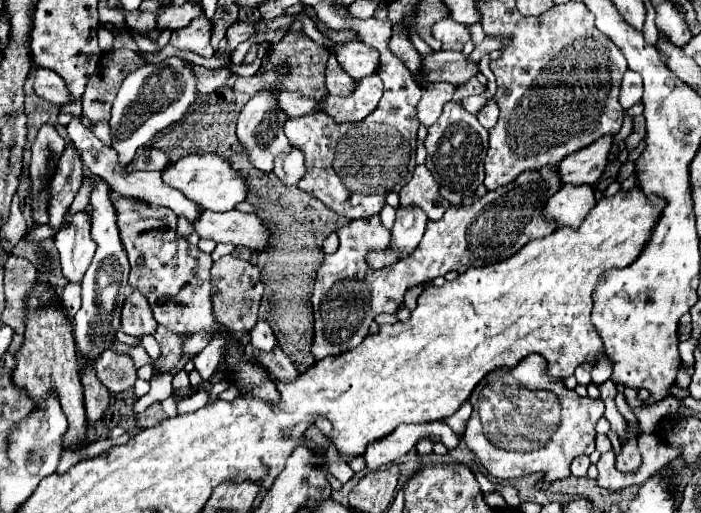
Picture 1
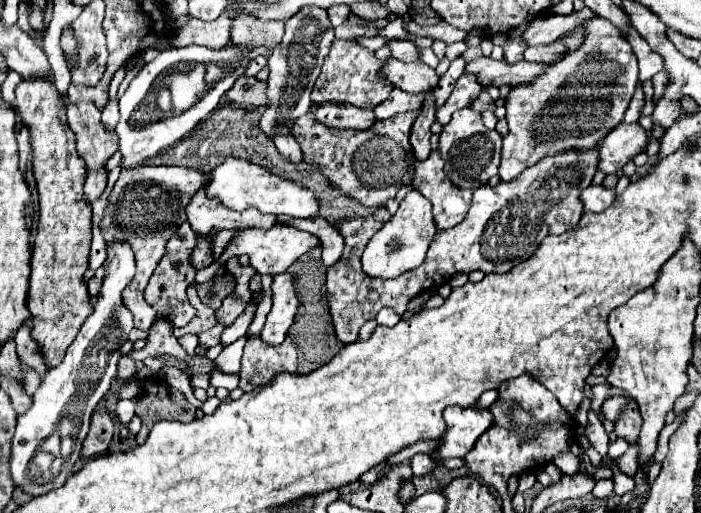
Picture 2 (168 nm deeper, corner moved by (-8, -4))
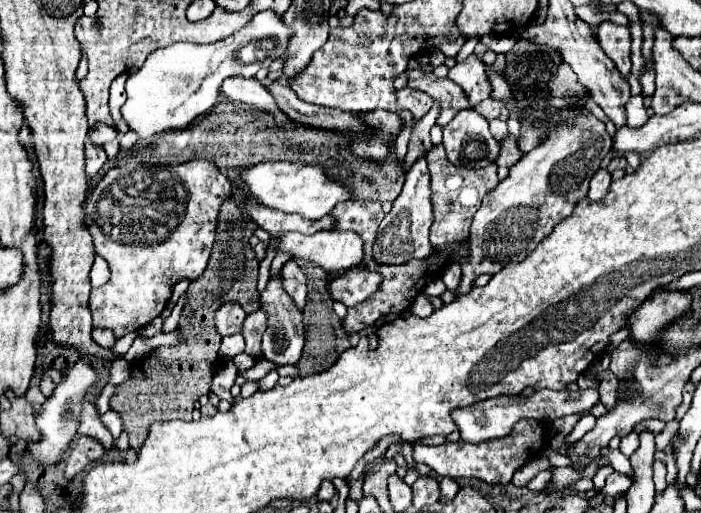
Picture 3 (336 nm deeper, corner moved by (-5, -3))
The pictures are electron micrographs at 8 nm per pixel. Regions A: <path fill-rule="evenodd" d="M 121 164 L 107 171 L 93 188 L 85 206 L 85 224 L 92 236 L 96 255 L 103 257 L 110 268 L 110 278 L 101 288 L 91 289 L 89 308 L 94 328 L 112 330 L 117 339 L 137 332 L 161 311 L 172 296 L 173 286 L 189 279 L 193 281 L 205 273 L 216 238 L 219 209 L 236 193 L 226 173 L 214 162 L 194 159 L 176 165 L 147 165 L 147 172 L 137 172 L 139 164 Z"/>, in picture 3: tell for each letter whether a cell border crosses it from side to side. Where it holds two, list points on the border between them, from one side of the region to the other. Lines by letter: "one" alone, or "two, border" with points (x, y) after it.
A: one

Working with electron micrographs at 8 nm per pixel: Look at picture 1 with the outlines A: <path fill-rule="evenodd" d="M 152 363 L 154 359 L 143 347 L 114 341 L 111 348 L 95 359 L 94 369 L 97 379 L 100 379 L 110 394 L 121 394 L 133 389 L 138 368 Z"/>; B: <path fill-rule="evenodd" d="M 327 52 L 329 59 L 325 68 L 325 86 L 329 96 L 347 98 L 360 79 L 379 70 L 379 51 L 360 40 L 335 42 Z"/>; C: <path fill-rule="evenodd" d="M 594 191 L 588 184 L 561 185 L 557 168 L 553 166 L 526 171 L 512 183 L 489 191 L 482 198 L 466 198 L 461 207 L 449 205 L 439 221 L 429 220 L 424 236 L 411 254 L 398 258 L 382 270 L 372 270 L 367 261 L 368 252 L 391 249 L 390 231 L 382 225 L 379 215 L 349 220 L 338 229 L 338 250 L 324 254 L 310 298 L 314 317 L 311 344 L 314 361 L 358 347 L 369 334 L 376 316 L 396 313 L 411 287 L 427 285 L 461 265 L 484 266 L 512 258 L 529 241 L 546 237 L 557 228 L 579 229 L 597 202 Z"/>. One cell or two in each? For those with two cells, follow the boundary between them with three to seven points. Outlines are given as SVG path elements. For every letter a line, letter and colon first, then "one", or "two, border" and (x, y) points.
A: two, border (111, 347), (126, 353), (137, 369)
B: two, border (329, 54), (342, 68), (357, 81)
C: two, border (561, 185), (543, 205), (541, 212), (545, 218), (557, 227)

